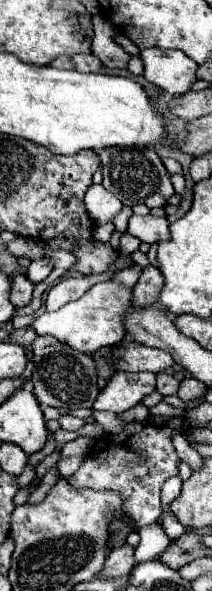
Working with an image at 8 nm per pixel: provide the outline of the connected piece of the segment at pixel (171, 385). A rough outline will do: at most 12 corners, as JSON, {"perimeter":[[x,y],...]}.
{"perimeter":[[168,374],[156,376],[156,390],[162,396],[178,392],[178,380]]}

